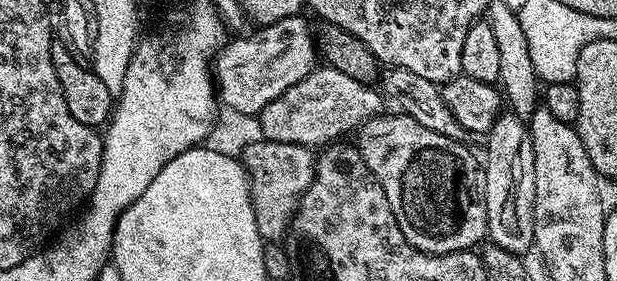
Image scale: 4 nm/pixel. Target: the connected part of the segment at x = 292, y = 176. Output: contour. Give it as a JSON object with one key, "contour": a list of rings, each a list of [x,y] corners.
{"contour":[[[267,138],[243,151],[242,161],[248,169],[252,201],[256,204],[256,220],[265,240],[280,241],[284,234],[289,234],[301,200],[317,178],[318,162],[312,155],[315,155],[313,148]]]}

